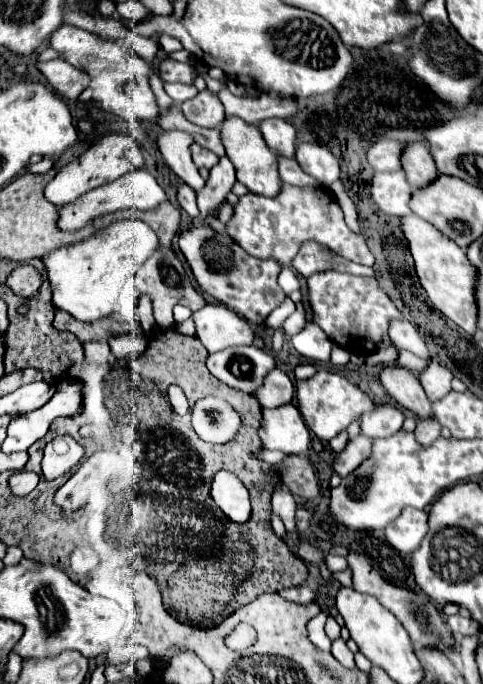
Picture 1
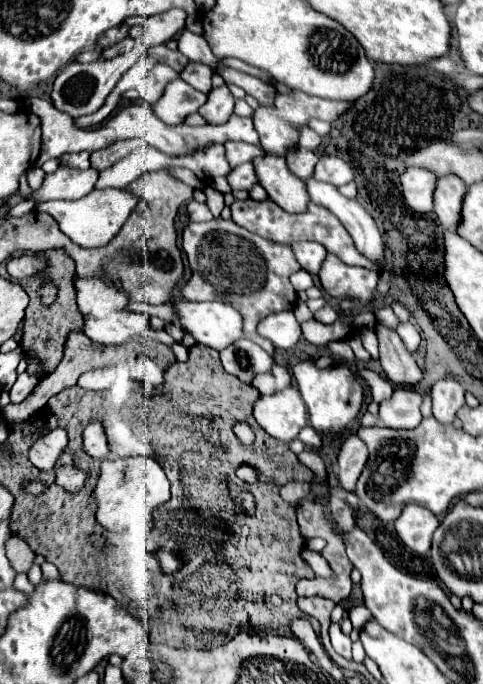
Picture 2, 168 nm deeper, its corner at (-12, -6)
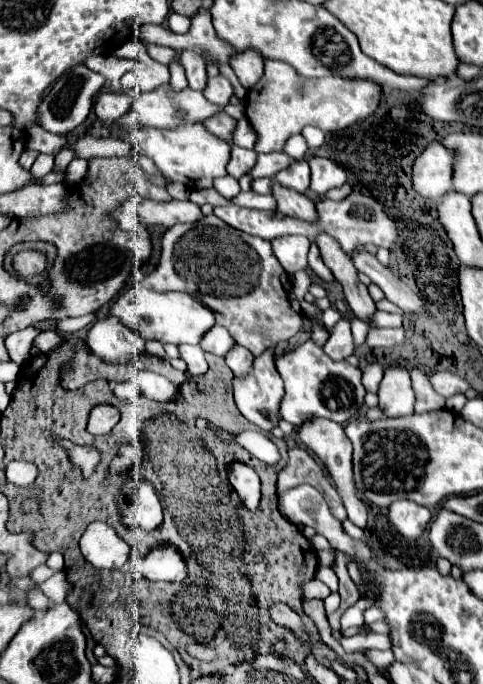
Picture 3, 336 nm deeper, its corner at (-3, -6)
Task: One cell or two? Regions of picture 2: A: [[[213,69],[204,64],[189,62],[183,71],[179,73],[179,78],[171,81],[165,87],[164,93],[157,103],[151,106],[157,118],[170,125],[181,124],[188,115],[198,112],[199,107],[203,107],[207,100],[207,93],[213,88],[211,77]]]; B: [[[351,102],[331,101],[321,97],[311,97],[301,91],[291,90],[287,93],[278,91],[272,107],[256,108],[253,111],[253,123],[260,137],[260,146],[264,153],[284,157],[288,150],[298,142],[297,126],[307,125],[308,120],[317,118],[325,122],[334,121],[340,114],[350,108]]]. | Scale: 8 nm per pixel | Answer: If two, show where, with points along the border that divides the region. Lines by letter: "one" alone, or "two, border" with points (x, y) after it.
A: two, border (179, 78), (193, 86), (206, 94)
B: one

